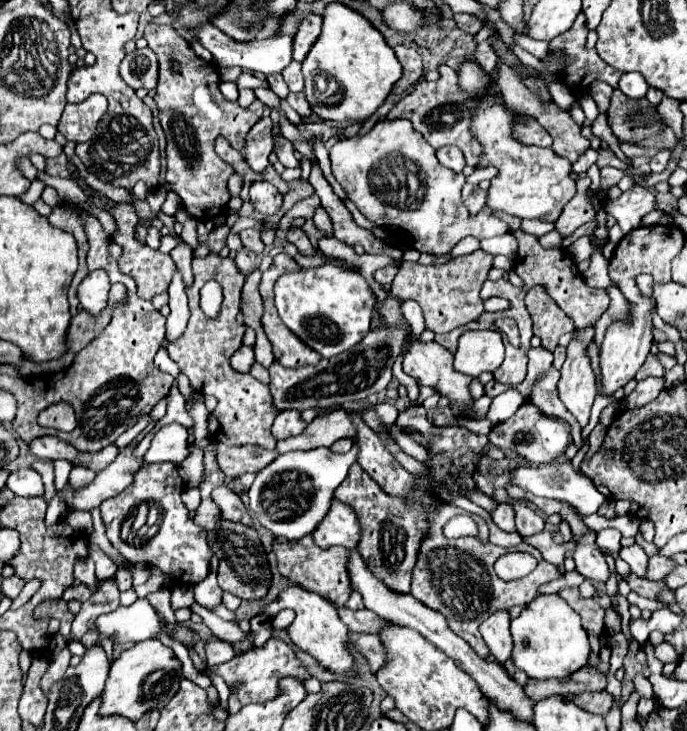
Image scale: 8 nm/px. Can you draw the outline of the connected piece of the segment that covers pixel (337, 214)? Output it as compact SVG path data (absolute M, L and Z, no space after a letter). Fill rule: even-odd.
M313 160L309 182L317 190L317 196L321 198L321 206L327 210L327 214L333 220L333 228L335 228L335 238L337 240L343 240L343 242L347 242L351 246L353 244L361 244L365 248L365 252L369 252L369 254L387 254L387 256L391 256L395 260L403 258L403 250L399 250L395 246L389 246L389 244L383 244L373 234L369 234L369 230L359 228L355 224L355 220L353 220L351 212L347 210L345 202L339 196L335 196L331 184L325 180L317 160Z

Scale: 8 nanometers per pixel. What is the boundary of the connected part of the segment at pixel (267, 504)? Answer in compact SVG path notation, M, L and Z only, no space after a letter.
M357 446L346 454L335 454L330 448L317 447L305 452L289 452L289 456L277 456L267 468L263 468L249 488L249 508L257 520L275 536L287 540L299 540L311 534L329 510L333 490L345 480L347 470L357 461Z

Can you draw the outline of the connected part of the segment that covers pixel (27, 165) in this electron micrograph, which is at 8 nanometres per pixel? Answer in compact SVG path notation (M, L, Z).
M27 157L19 158L19 162L17 162L17 166L19 170L21 170L21 173L30 181L38 179L37 176L38 171L29 158Z

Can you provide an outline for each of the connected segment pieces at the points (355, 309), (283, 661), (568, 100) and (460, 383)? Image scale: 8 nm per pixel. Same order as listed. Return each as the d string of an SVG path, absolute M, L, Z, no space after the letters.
M331 264L289 272L279 276L275 282L275 306L279 318L323 358L351 350L363 340L363 336L369 332L373 298L375 294L361 274Z
M269 638L261 648L251 648L243 656L235 656L229 662L223 662L223 664L217 664L217 666L207 666L207 670L201 672L201 674L203 676L211 676L211 674L221 676L227 682L227 686L235 690L241 704L265 702L269 698L275 698L279 694L277 682L283 676L297 676L297 678L303 678L303 680L309 678L307 668L301 666L301 662L295 658L295 652L285 642L275 640L275 638Z
M555 82L551 84L551 98L553 98L553 100L557 102L557 106L563 108L563 110L571 110L571 106L575 104L575 96L571 94L571 90L569 90L569 88L563 88L561 84L555 86Z
M409 334L407 342L405 342L405 348L401 352L401 358L403 358L403 372L413 376L415 380L419 380L421 386L435 386L439 394L447 396L451 402L457 402L459 406L467 406L471 402L469 390L467 390L471 378L455 372L453 354L447 348L443 348L441 344L437 344L435 340L433 342L421 342L419 338L413 338Z

